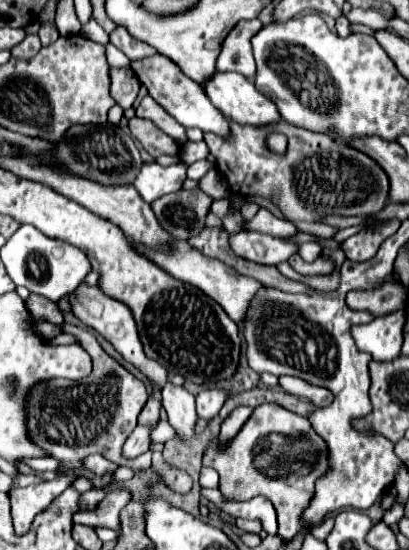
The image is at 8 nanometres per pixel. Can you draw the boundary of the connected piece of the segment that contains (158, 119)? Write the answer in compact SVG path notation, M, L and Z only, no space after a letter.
M145 96L141 100L141 104L137 106L137 116L141 118L151 118L165 134L169 134L179 146L183 146L187 142L187 134L185 128L179 126L179 122L175 122L165 110L163 106L159 106L151 96Z

